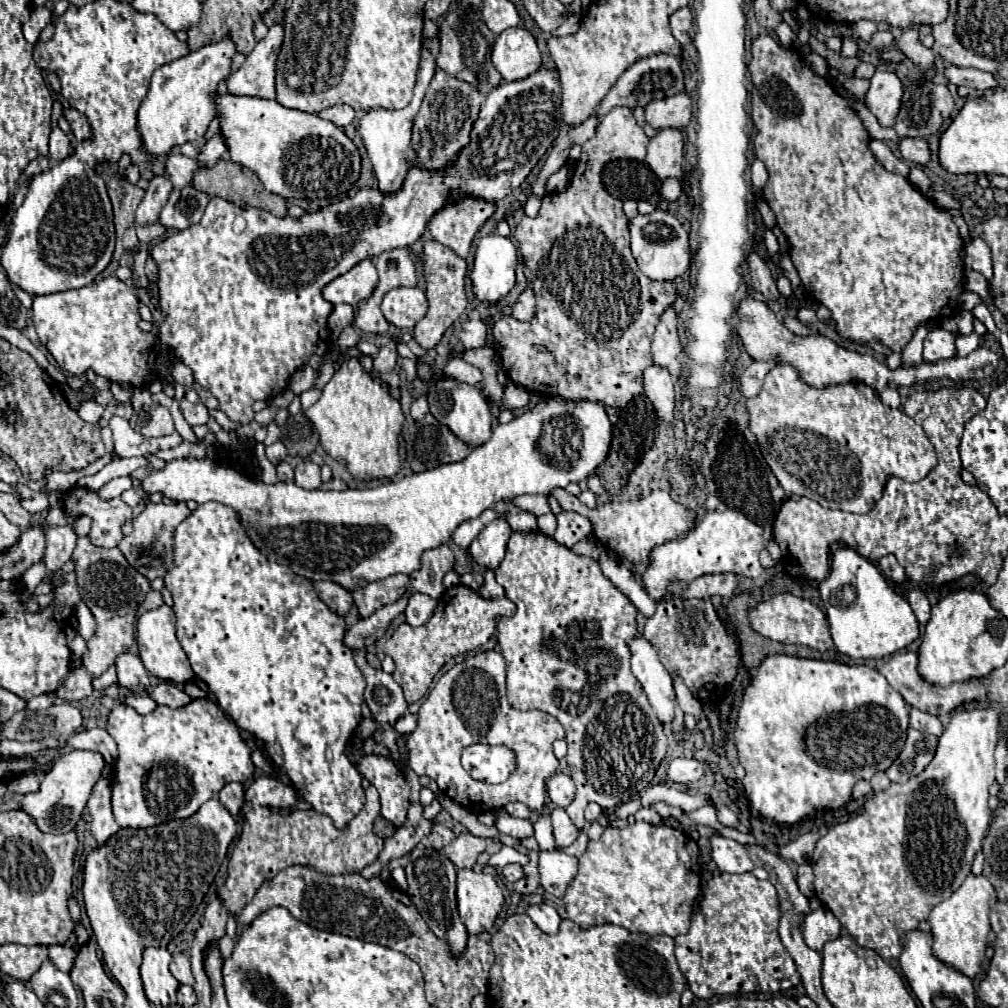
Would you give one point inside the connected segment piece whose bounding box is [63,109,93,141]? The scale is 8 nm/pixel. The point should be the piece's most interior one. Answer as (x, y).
(82, 129)

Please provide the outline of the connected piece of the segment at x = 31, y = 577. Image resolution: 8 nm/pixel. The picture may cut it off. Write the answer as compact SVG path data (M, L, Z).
M41 561L41 563L33 565L33 567L23 575L23 579L21 579L23 591L25 591L27 595L31 595L31 593L35 591L35 587L41 583L43 575L45 575L45 565L43 565L43 561Z

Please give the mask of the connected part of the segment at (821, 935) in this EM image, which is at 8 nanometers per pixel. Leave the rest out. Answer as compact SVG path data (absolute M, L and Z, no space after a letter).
M819 907L805 917L803 937L805 937L805 943L815 951L821 951L827 941L837 939L839 931L841 931L841 925L837 917L825 907Z

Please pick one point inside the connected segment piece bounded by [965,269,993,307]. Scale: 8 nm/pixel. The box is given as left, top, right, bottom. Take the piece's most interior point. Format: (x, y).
(974, 281)

